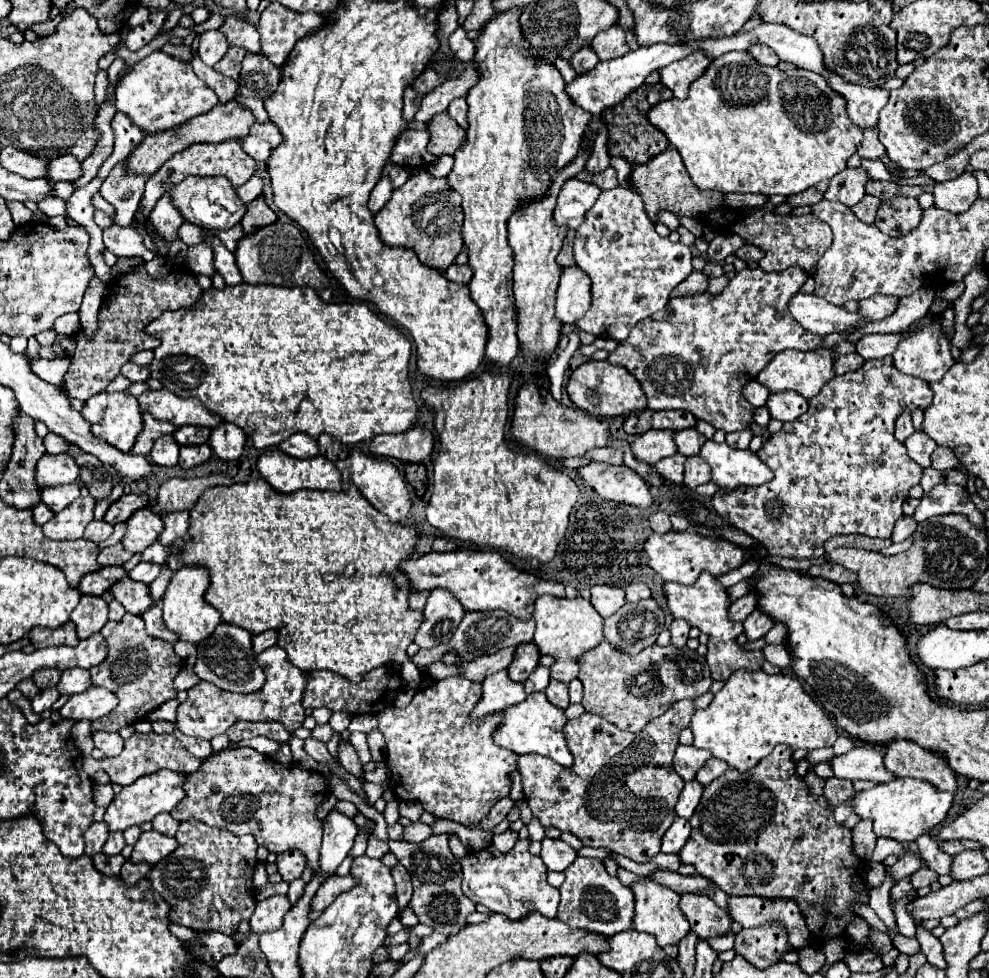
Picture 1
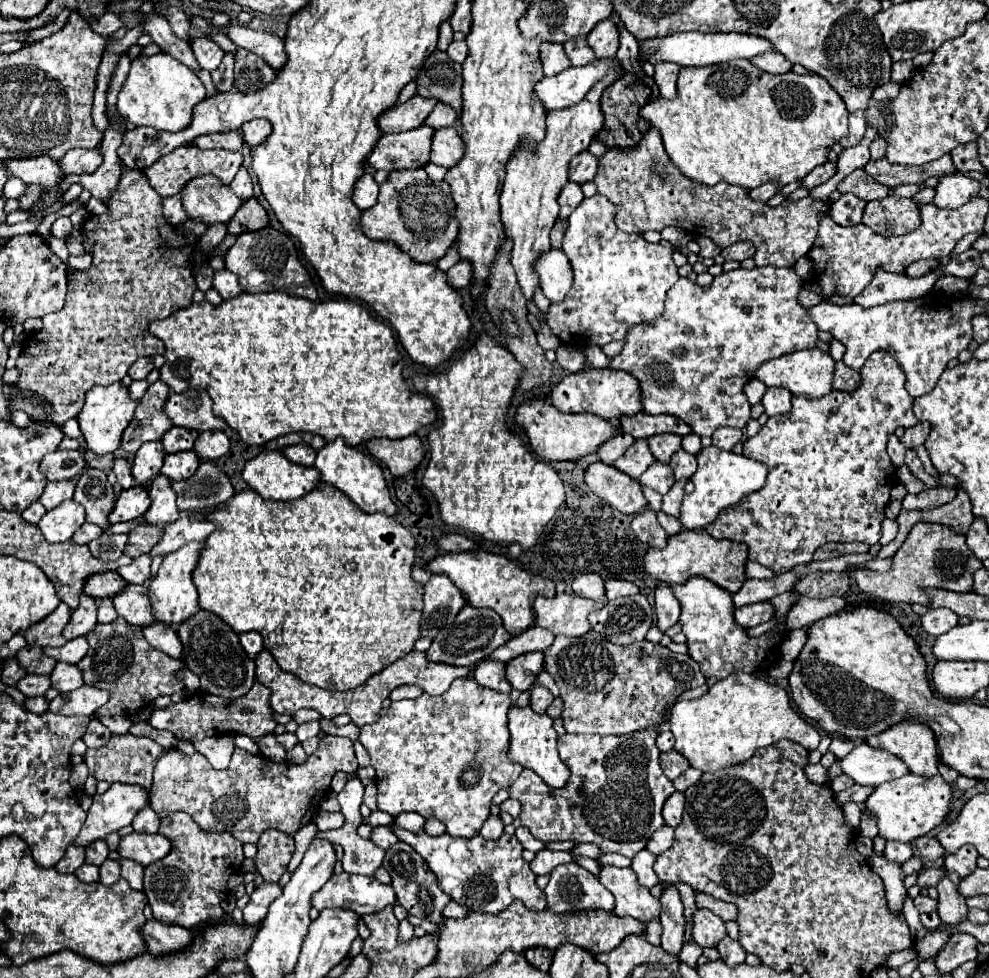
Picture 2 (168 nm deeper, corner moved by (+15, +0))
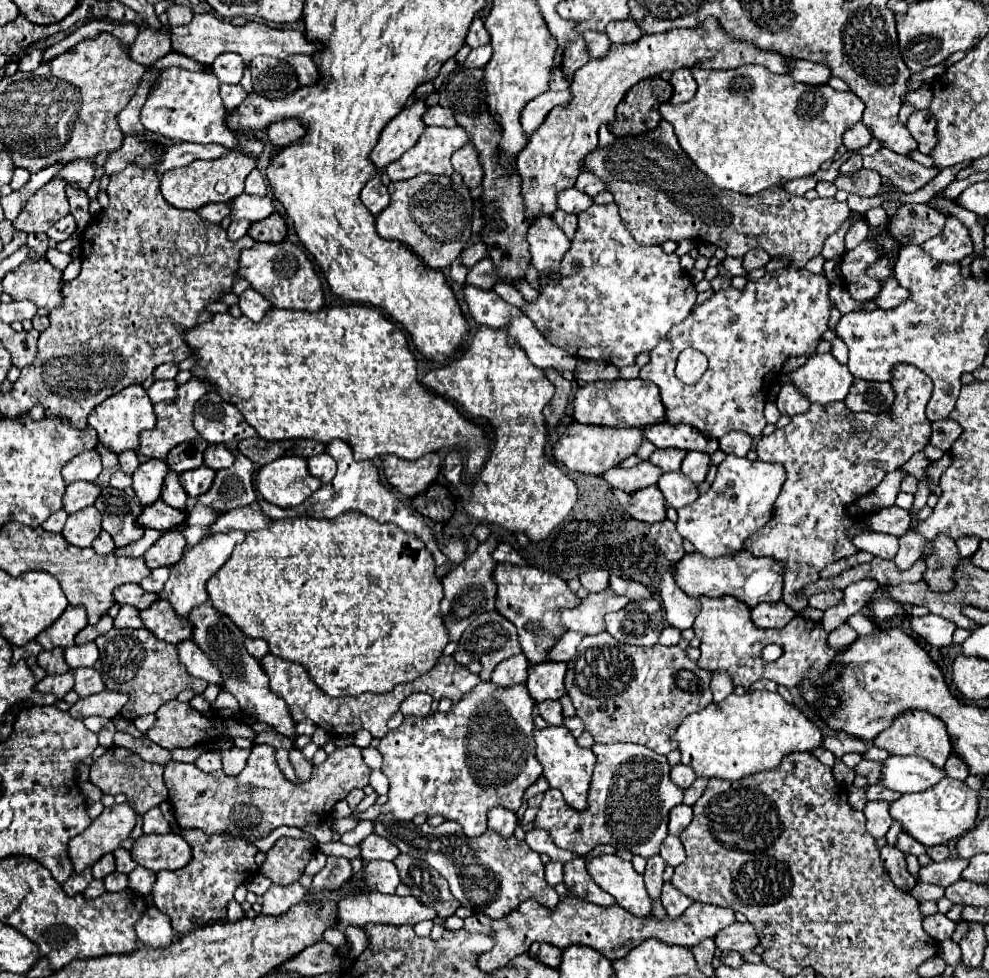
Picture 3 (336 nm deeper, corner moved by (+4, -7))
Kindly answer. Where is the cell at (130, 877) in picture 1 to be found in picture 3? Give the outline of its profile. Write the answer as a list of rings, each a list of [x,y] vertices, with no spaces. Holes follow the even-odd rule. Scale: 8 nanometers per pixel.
[[[112,873],[108,877],[104,877],[104,887],[106,891],[124,891],[128,887],[128,877],[124,873]]]

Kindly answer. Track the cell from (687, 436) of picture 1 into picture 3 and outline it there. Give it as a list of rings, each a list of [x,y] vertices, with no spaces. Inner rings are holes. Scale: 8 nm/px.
[[[656,449],[650,455],[650,463],[660,467],[662,473],[680,471],[680,463],[682,463],[684,455],[686,455],[686,451],[680,451],[680,449]]]

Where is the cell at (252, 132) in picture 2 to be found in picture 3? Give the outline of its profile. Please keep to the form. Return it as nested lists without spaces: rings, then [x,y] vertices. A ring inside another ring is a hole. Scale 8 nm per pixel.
[[[284,119],[284,121],[272,123],[266,129],[266,133],[268,133],[268,139],[272,141],[272,145],[288,147],[288,145],[296,143],[300,139],[300,135],[306,133],[306,129],[300,125],[298,119]]]

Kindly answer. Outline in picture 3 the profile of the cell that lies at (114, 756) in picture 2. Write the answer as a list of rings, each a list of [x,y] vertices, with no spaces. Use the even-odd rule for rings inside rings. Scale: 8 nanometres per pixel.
[[[110,747],[100,759],[92,763],[90,769],[92,769],[90,783],[94,783],[102,793],[110,793],[110,795],[124,793],[128,797],[128,803],[132,803],[138,815],[144,815],[148,809],[168,799],[168,789],[162,781],[162,767],[154,763],[146,763],[144,759],[140,759],[140,755],[136,755],[130,749]]]

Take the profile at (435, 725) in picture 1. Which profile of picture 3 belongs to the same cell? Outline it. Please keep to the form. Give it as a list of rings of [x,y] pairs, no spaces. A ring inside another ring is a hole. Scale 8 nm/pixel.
[[[480,681],[470,693],[466,693],[460,703],[454,703],[448,713],[440,713],[436,707],[424,719],[406,717],[404,723],[380,739],[378,751],[384,757],[382,773],[390,779],[388,803],[372,805],[358,813],[358,821],[374,819],[380,813],[392,813],[396,819],[412,819],[422,813],[444,815],[446,819],[458,821],[468,837],[478,837],[486,831],[486,813],[494,805],[518,811],[522,805],[524,791],[542,775],[540,761],[536,759],[536,743],[532,739],[534,731],[534,705],[524,683],[504,689],[496,687],[492,681]]]

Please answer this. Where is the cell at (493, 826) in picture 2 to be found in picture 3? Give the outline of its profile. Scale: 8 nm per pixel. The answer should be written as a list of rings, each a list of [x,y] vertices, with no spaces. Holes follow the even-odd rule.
[[[492,807],[492,811],[488,811],[488,827],[498,831],[502,837],[512,835],[516,829],[516,813],[508,811],[504,807]]]

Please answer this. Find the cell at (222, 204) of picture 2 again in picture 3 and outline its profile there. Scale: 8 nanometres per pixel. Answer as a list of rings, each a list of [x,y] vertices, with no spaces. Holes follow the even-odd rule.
[[[238,195],[232,199],[230,205],[230,219],[248,219],[248,221],[260,221],[274,213],[274,199],[272,197],[256,197],[256,195]]]

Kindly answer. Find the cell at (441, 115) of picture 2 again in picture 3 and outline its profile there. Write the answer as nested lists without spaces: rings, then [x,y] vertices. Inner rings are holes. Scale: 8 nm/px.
[[[432,105],[428,107],[428,111],[422,115],[426,125],[438,125],[438,127],[454,127],[456,119],[452,115],[452,111],[440,107],[440,105]]]

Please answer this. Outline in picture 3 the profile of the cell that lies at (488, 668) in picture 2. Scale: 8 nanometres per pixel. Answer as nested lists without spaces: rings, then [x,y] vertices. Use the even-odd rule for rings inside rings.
[[[522,653],[504,659],[492,673],[492,681],[500,687],[512,687],[516,683],[524,683],[526,679],[528,679],[528,661]]]

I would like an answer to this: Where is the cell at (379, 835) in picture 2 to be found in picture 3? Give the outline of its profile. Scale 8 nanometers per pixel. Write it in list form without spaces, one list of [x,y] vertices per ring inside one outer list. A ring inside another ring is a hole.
[[[376,833],[368,835],[360,845],[360,855],[362,855],[362,861],[376,861],[376,859],[382,859],[382,861],[394,861],[400,851],[398,847],[394,847],[390,841],[378,837]]]

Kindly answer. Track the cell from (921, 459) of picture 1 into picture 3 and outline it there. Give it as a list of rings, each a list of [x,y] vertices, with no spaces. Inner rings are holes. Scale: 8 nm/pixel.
[[[952,419],[936,421],[936,423],[932,423],[930,443],[942,451],[948,451],[952,447],[952,443],[960,437],[960,433],[962,433],[962,427],[956,421],[952,421]]]

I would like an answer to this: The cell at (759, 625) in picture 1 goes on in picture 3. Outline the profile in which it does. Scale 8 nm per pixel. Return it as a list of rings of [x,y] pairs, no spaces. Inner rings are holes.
[[[782,601],[780,603],[760,603],[756,609],[752,609],[752,621],[760,629],[782,629],[784,625],[788,625],[788,621],[794,615],[796,613]]]

